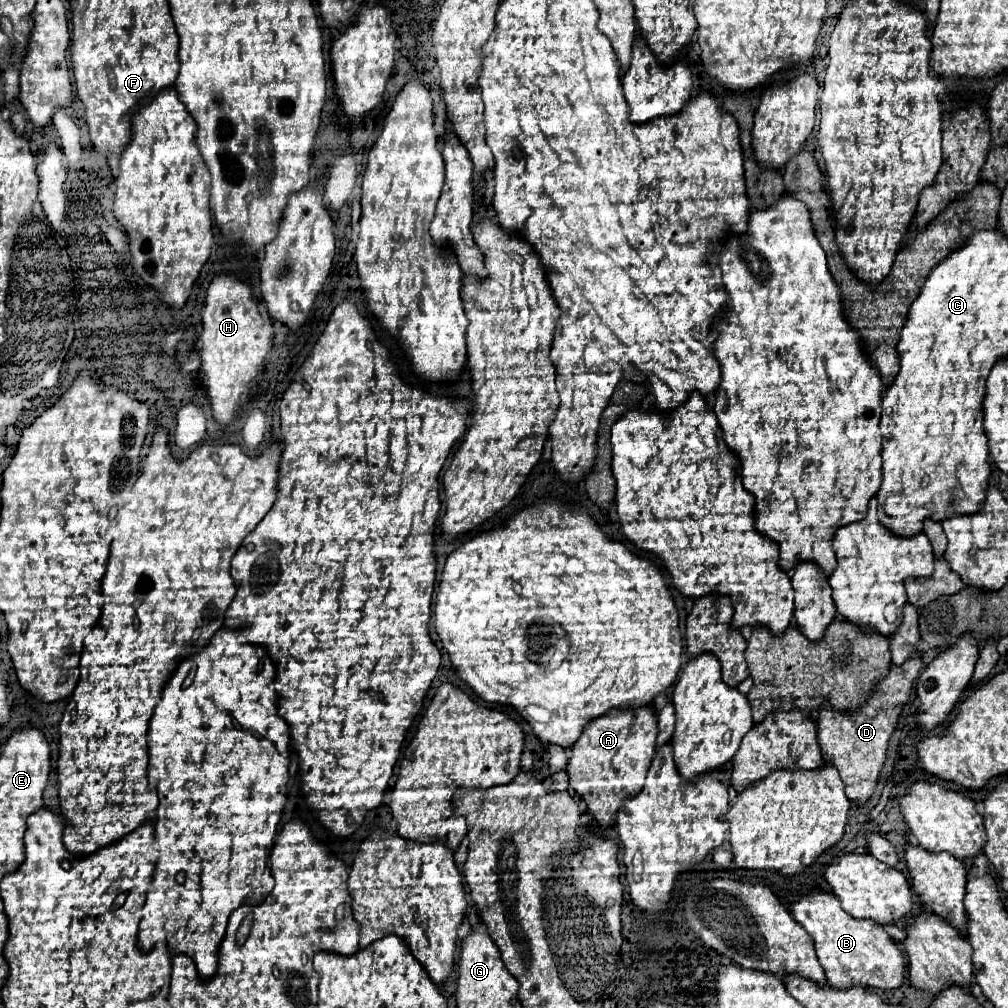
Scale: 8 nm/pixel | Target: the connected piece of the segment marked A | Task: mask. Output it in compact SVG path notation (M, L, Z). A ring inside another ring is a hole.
M651 708L611 710L609 714L589 722L583 730L581 738L569 752L569 792L577 794L587 804L587 812L599 828L611 826L621 810L621 802L643 790L645 774L651 766L655 748L657 716Z

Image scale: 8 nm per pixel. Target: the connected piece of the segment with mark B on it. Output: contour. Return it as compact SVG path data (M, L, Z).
M811 892L807 898L791 906L791 914L813 938L819 962L831 988L847 990L853 986L863 986L895 990L903 984L905 958L897 944L881 926L869 920L855 920L853 916L849 916L841 908L837 896L827 892Z

